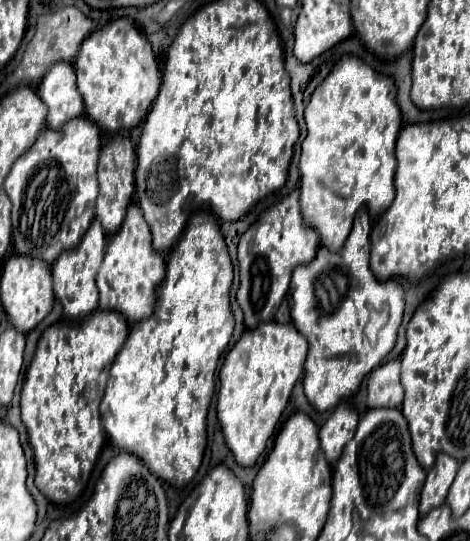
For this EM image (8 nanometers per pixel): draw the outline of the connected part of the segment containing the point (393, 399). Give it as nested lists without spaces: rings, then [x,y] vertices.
[[[399,359],[377,367],[367,381],[369,407],[399,407],[403,401],[403,387],[399,379]]]

